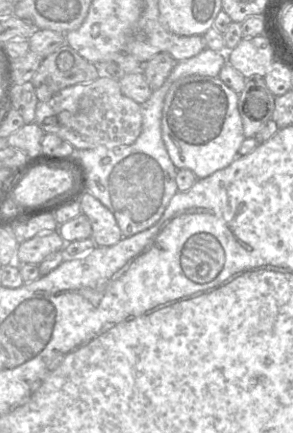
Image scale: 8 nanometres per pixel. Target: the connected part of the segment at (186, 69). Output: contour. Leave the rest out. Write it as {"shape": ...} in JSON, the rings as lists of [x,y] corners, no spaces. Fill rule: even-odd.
{"shape":[[[206,48],[194,57],[178,61],[165,82],[174,83],[179,78],[189,75],[218,77],[226,63],[226,52]]]}

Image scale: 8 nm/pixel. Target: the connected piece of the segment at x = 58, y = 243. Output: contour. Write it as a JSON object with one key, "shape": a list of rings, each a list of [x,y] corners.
{"shape":[[[57,231],[44,232],[19,243],[16,252],[16,263],[39,264],[49,254],[62,250],[66,242]]]}

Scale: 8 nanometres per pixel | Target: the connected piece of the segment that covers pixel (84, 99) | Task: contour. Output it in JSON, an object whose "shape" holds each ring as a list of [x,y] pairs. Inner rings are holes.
{"shape":[[[109,77],[68,86],[48,101],[39,101],[34,122],[45,133],[58,135],[75,149],[127,146],[134,143],[142,131],[141,105],[125,96],[119,81]]]}

